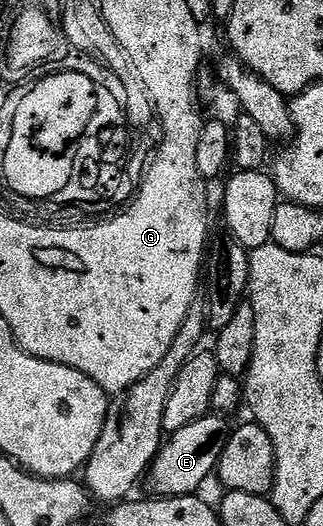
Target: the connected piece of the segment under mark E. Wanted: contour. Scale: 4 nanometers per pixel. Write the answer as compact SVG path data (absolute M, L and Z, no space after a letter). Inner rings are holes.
M206 416L179 428L162 441L161 451L153 459L147 471L147 482L153 485L152 493L157 496L187 496L196 494L208 478L214 477L217 461L225 447L225 439L231 426L221 416Z

